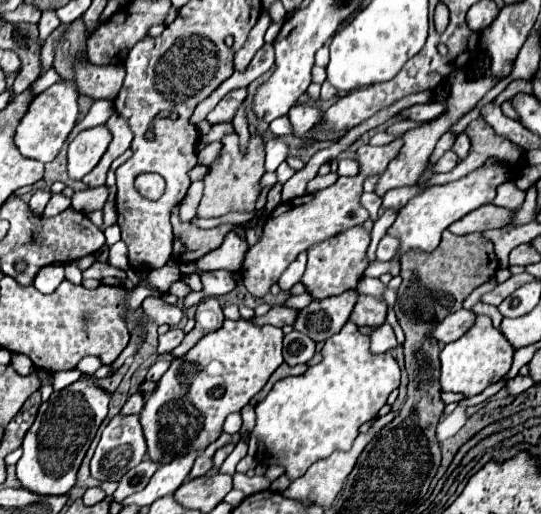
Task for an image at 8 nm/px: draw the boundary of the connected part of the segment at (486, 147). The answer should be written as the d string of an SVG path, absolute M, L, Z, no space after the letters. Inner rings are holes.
M483 119L470 122L466 128L466 134L468 134L470 144L472 144L470 154L462 162L458 162L458 166L454 170L450 170L448 174L434 174L430 178L432 186L434 184L446 184L446 182L452 182L452 180L466 176L470 170L480 168L486 162L486 158L490 158L490 156L498 158L498 160L508 160L508 162L514 162L514 158L522 156L522 152L518 154L517 145L496 134L493 128L486 124ZM500 146L510 148L502 149Z

